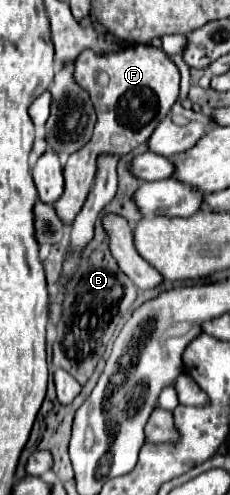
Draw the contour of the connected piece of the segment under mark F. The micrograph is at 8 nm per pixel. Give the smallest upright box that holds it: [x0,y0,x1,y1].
[53,45,181,225]

